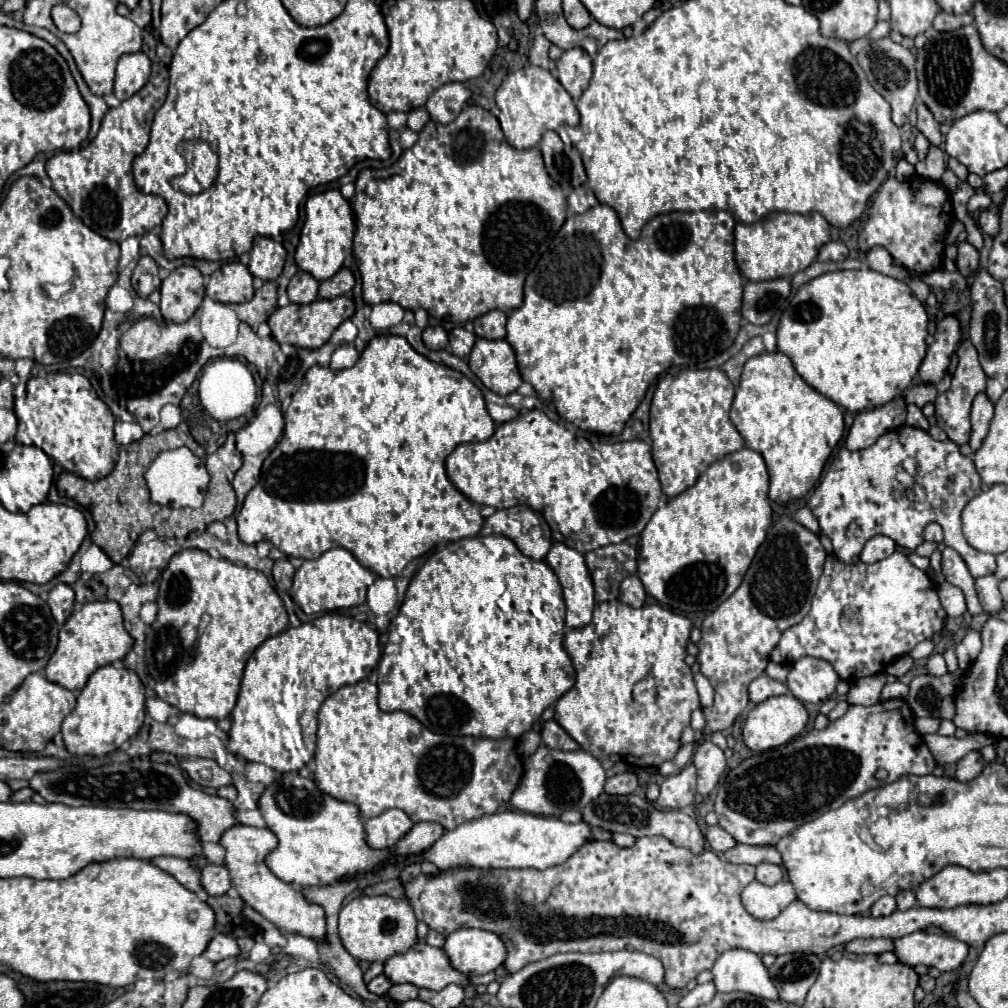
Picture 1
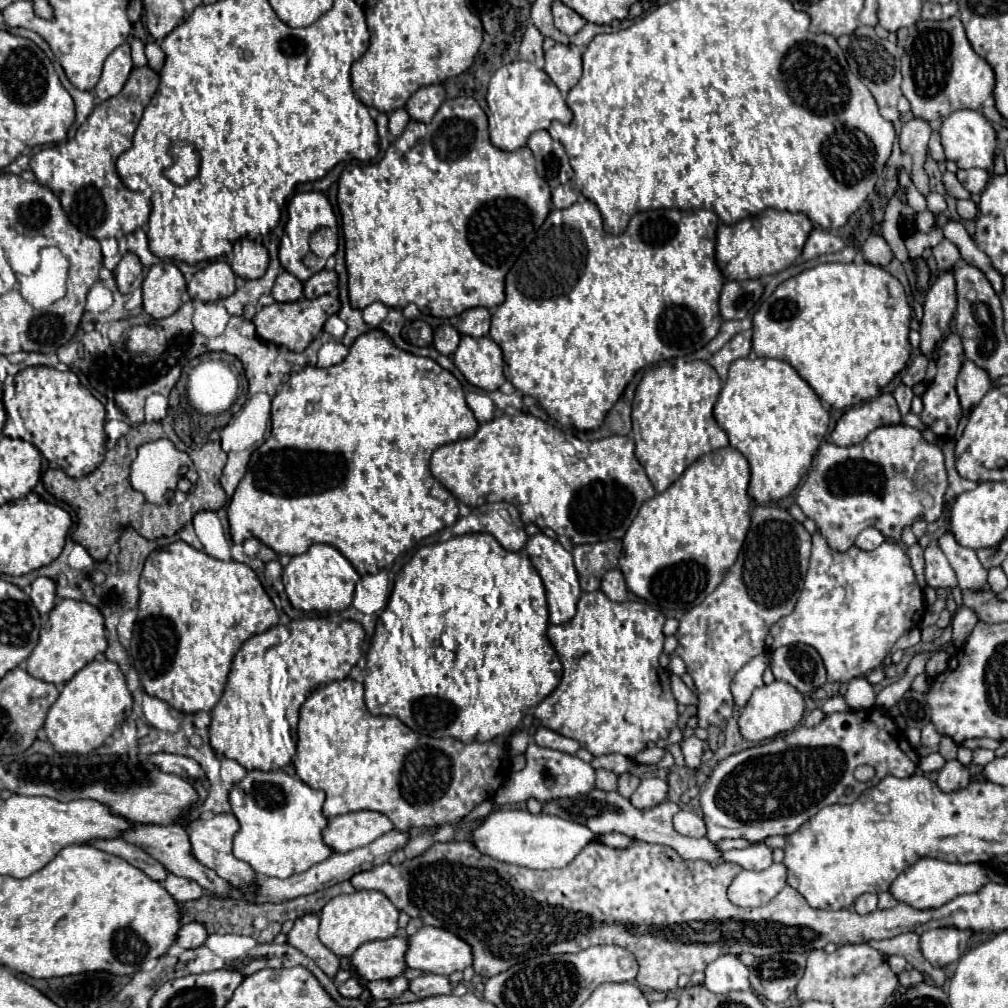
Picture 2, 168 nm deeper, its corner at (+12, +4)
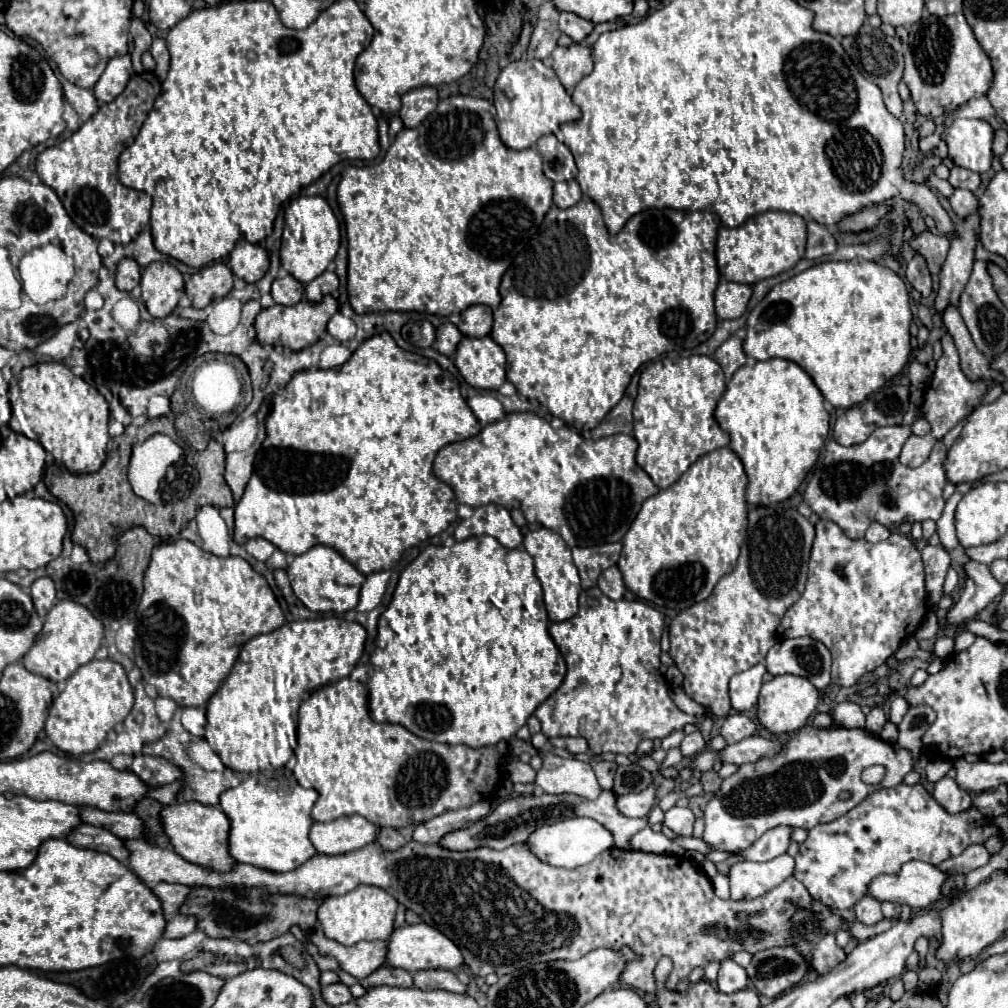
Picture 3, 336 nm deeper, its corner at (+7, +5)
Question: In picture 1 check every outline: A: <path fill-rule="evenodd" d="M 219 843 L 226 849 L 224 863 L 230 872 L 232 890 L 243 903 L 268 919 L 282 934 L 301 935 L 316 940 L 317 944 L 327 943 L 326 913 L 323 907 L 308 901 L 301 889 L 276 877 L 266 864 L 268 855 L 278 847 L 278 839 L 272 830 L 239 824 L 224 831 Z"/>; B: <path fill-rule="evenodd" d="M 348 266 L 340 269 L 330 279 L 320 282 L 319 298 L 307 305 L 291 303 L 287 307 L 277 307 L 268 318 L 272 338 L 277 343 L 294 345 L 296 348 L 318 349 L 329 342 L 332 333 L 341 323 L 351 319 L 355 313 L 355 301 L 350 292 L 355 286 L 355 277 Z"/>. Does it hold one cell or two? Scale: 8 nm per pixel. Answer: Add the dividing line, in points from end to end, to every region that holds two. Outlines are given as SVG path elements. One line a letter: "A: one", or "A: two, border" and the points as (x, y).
A: one
B: two, border (349, 295), (345, 293), (333, 298), (319, 298)

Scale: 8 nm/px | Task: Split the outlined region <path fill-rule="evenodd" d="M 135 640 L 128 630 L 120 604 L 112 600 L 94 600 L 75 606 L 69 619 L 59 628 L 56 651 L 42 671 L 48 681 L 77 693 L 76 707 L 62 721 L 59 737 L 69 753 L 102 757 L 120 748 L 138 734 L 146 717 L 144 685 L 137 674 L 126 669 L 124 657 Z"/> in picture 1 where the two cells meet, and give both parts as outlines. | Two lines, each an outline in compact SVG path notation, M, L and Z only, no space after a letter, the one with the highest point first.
M94 600L79 604L75 606L69 619L60 626L58 646L42 671L48 681L79 693L97 669L124 660L134 643L119 603L112 600Z
M123 660L115 661L97 669L88 679L85 687L77 693L76 707L62 721L59 737L64 737L61 743L69 753L77 758L80 755L94 755L102 757L120 748L138 734L146 717L146 699L144 685L137 674L126 669Z

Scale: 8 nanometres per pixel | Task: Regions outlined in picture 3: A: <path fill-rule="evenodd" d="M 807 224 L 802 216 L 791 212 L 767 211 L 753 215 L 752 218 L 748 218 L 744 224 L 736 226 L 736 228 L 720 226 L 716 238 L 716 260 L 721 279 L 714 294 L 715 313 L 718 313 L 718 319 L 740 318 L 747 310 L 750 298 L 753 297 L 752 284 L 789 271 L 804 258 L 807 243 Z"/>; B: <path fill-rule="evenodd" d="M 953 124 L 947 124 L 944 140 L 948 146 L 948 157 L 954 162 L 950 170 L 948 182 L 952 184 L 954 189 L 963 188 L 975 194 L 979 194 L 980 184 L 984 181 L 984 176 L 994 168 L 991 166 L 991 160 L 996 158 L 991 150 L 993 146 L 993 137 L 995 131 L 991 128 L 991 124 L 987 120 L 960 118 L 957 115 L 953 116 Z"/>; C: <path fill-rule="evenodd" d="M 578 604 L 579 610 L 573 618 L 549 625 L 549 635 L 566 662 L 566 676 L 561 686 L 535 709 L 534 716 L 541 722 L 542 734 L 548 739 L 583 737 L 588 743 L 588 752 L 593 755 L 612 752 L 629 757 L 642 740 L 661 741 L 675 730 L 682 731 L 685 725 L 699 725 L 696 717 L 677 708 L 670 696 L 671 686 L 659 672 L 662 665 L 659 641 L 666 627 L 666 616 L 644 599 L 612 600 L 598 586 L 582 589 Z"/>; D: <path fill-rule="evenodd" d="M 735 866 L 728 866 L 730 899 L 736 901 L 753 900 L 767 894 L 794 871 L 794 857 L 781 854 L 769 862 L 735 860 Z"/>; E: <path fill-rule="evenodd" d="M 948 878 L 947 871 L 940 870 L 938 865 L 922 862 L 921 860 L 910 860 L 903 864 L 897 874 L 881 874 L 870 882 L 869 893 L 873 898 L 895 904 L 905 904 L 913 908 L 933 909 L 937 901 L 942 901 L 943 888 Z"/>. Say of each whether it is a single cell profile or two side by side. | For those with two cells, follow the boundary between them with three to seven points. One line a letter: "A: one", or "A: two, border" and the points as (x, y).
A: two, border (721, 278), (736, 281), (751, 285)
B: two, border (955, 165), (967, 167), (982, 175)
C: one
D: one
E: one

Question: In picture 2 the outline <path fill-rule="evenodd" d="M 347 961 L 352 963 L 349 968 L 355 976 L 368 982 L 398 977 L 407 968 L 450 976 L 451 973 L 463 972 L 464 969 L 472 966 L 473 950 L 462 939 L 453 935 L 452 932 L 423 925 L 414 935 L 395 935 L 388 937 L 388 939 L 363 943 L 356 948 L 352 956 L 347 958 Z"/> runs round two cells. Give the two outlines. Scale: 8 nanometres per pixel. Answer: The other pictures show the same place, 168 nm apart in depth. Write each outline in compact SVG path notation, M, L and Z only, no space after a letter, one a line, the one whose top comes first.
M423 925L414 935L406 936L406 941L408 948L405 948L404 963L408 969L450 976L451 973L463 972L473 964L473 950L450 931Z
M406 935L368 941L347 958L352 963L349 968L357 978L368 982L398 977L407 969L404 963L405 948L408 948Z

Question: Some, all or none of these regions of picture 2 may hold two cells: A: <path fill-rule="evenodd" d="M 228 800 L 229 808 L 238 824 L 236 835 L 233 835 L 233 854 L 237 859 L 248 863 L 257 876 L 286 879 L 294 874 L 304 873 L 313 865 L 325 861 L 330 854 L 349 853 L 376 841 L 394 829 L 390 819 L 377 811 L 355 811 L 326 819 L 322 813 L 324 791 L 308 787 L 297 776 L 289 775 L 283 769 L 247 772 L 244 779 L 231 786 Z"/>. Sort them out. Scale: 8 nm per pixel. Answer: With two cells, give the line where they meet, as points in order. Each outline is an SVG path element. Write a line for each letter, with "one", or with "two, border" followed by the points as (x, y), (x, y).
A: two, border (329, 820), (321, 831), (321, 837), (323, 842), (333, 852)

